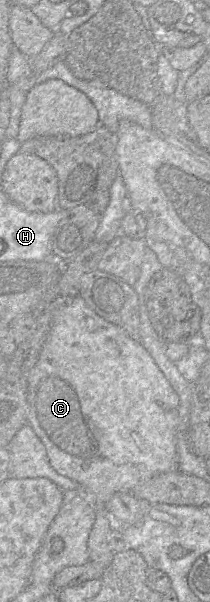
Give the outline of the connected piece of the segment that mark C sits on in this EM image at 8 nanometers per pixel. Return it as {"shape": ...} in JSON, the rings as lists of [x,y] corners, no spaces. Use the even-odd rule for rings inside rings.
{"shape":[[[79,295],[58,308],[54,313],[49,334],[41,349],[36,365],[28,374],[27,382],[27,424],[32,427],[43,443],[50,465],[59,474],[78,482],[89,497],[94,500],[95,520],[88,536],[89,560],[99,562],[99,565],[105,571],[114,556],[114,551],[109,545],[109,532],[112,520],[106,510],[106,504],[109,499],[116,492],[131,492],[135,486],[142,484],[156,474],[178,470],[176,438],[179,397],[142,344],[131,338],[121,327],[107,322],[98,316]]]}

